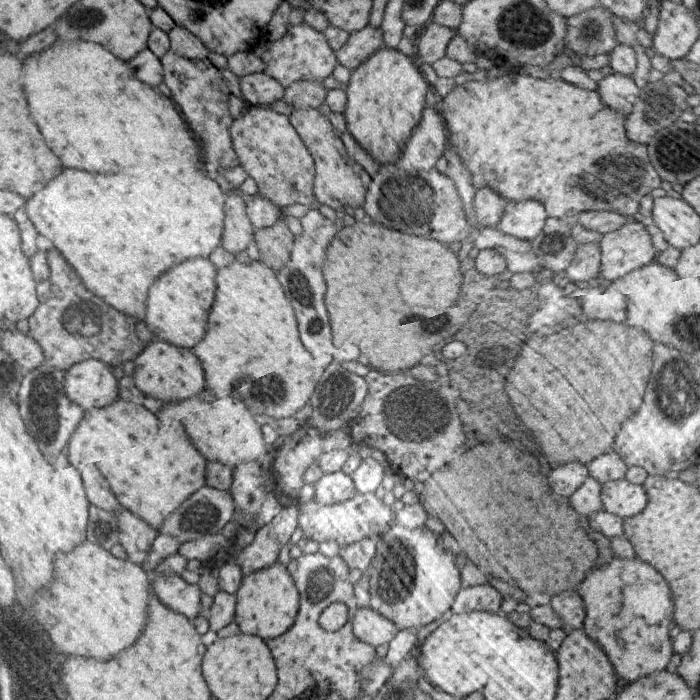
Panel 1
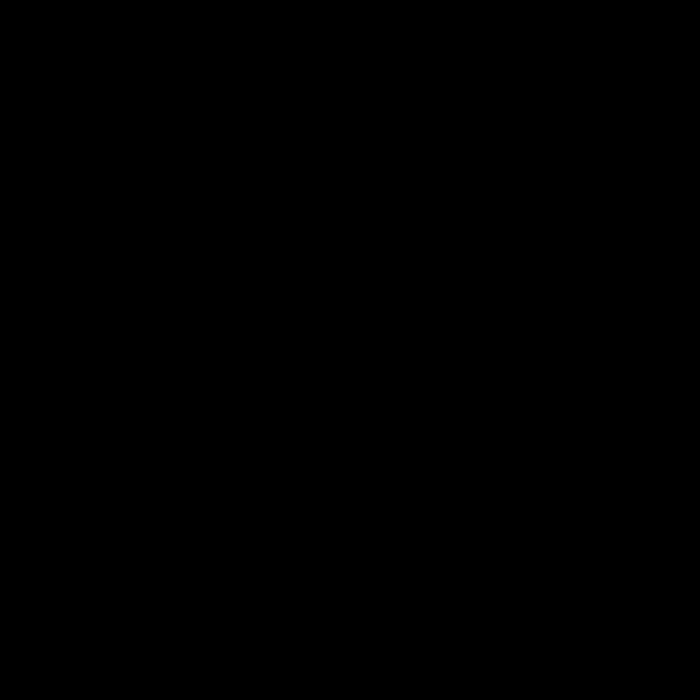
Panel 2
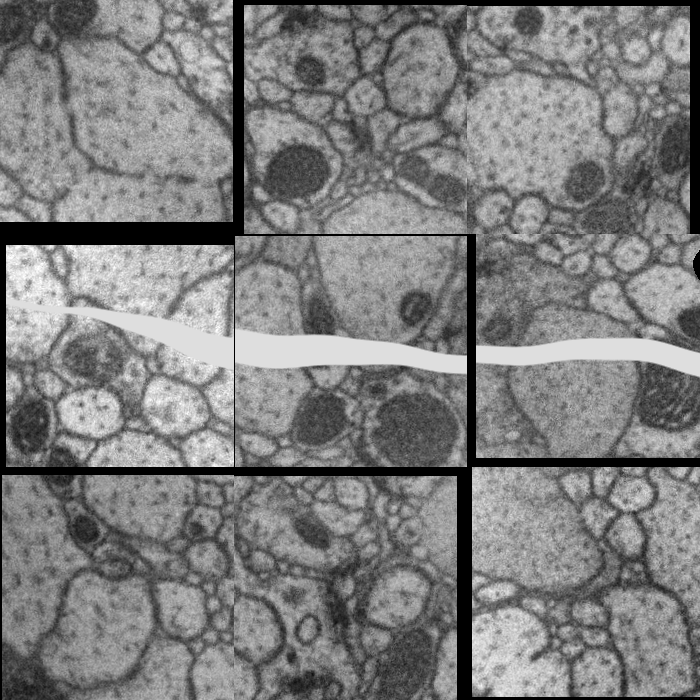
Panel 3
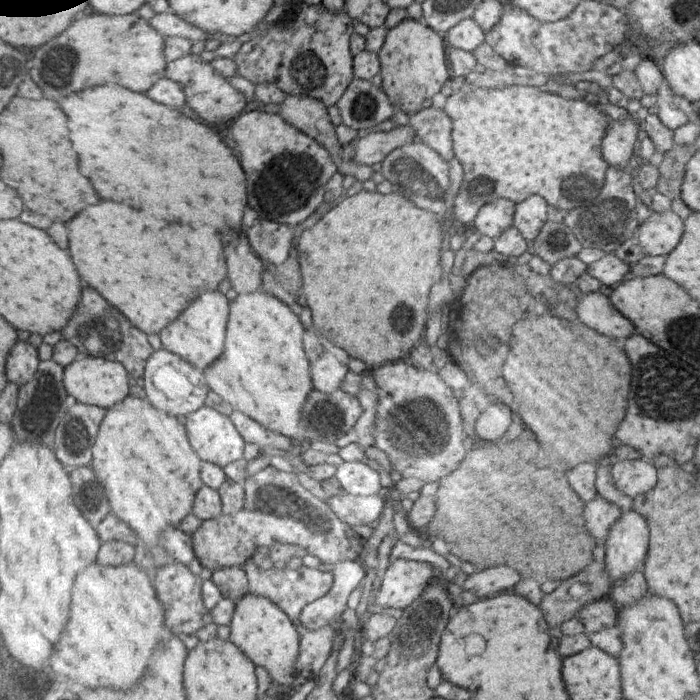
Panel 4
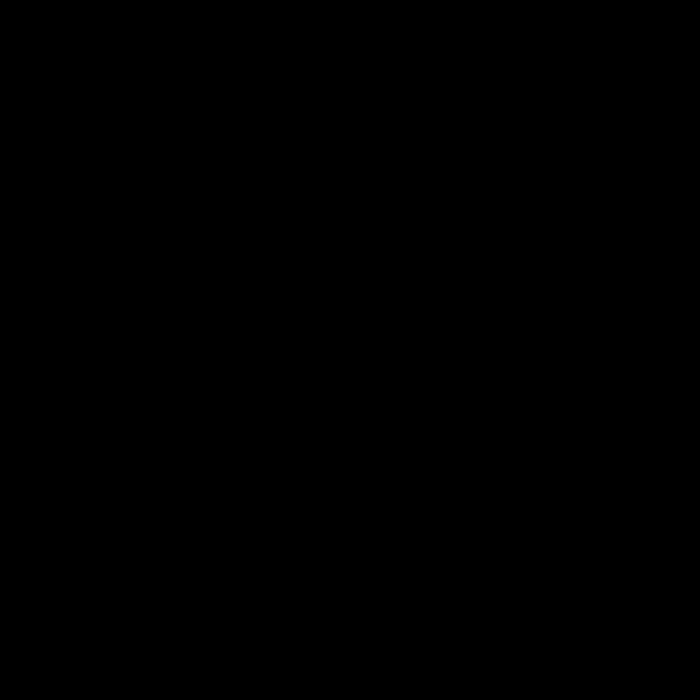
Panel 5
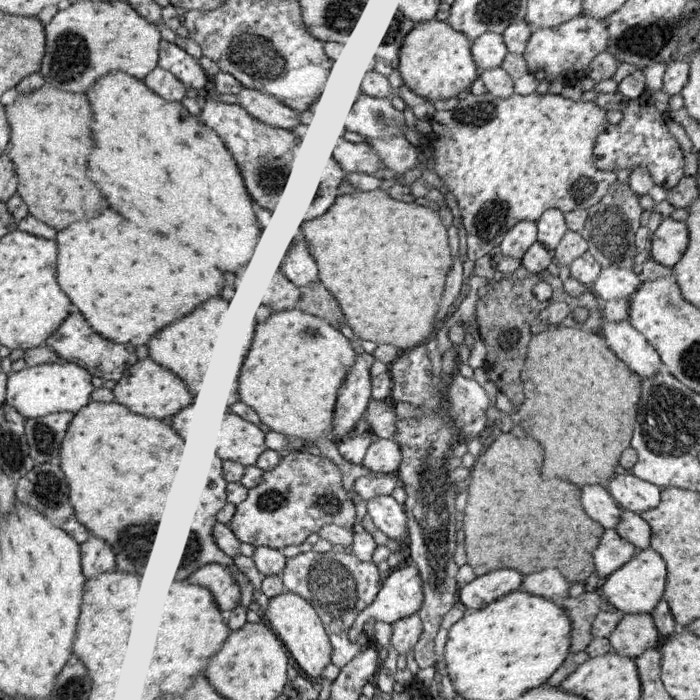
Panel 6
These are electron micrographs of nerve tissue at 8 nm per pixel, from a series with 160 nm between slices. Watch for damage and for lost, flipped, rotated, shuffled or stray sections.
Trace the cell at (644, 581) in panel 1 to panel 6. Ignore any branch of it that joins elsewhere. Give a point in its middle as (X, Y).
(697, 672)

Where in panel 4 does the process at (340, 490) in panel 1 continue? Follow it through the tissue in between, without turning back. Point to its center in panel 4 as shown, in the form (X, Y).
(354, 511)

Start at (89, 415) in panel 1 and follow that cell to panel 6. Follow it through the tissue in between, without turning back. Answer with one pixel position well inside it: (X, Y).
(133, 478)

